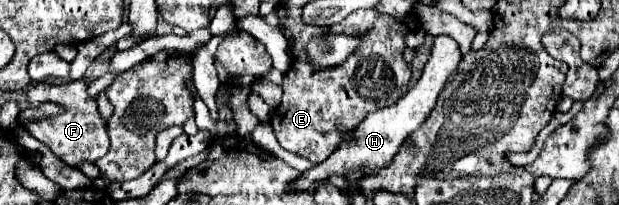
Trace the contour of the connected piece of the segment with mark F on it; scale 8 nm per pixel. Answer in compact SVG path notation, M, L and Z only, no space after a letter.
M86 79L74 81L70 85L60 85L60 87L38 83L26 93L26 99L32 109L36 107L36 101L52 101L62 107L62 113L58 113L58 115L44 117L38 121L22 121L22 125L26 127L26 131L34 139L44 143L56 157L64 159L66 165L76 167L84 159L94 163L96 159L104 157L104 153L108 151L108 131L106 131L104 117L98 111L96 97L88 95L88 81Z

